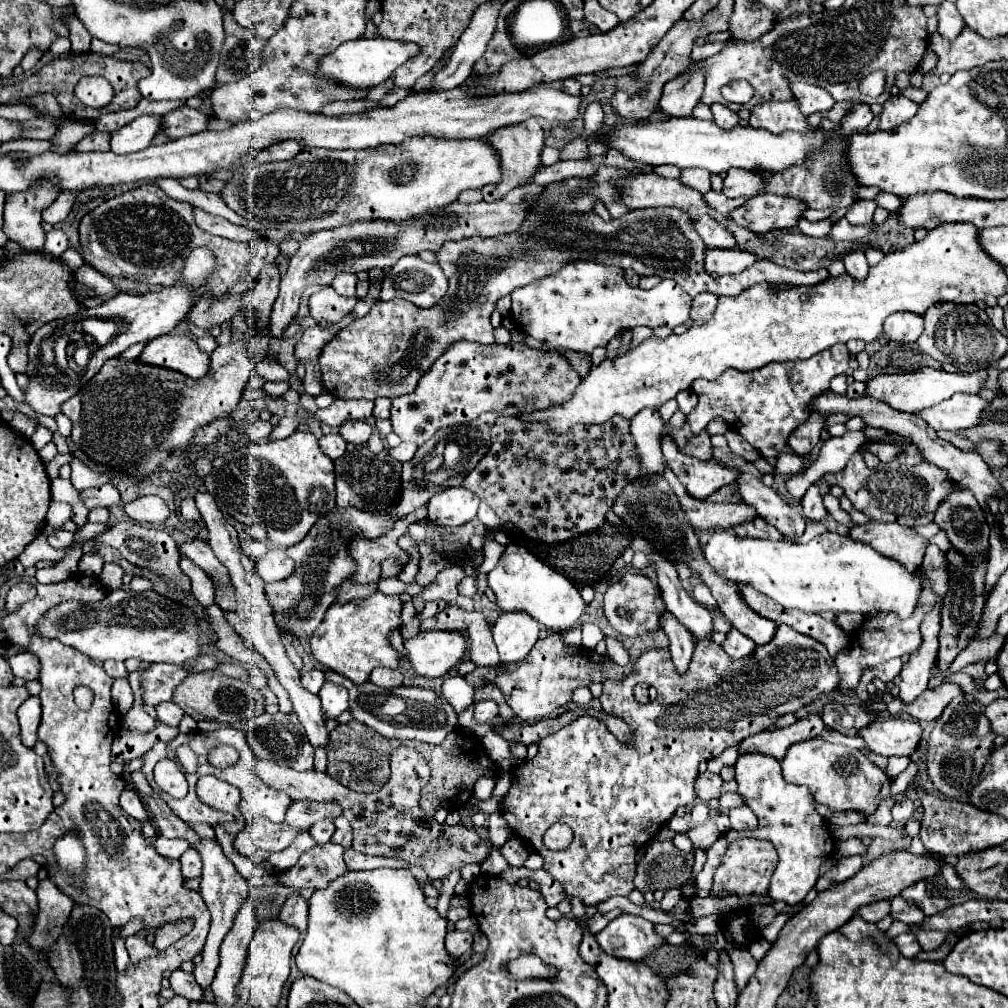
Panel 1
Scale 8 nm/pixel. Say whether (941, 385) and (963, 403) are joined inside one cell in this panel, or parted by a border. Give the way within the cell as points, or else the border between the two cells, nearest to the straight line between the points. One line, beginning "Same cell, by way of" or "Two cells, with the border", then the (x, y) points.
Two cells, with the border (915, 413), (917, 409), (941, 404), (944, 400), (960, 392), (978, 394)

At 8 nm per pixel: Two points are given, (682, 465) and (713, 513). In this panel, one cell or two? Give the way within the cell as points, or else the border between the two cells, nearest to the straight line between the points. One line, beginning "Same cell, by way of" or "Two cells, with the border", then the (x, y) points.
Two cells, with the border (666, 464), (674, 471), (674, 474), (676, 474), (677, 479), (684, 485), (685, 491), (688, 492), (688, 494), (692, 496), (693, 499), (705, 501)

